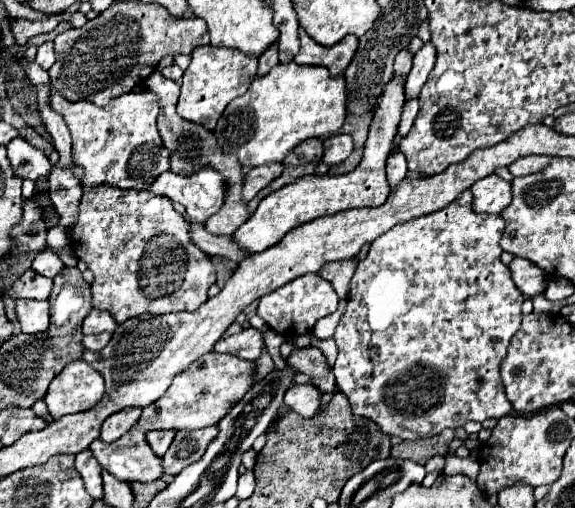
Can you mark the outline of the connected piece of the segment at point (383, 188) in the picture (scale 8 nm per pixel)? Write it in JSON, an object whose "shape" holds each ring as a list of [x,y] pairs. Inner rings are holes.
{"shape":[[[393,76],[389,84],[385,86],[385,92],[377,98],[377,104],[373,108],[373,120],[371,120],[367,148],[365,148],[365,156],[361,164],[353,172],[347,172],[347,174],[303,176],[283,186],[281,190],[269,194],[267,198],[261,200],[255,214],[245,224],[241,224],[241,228],[233,234],[237,244],[241,244],[241,248],[245,248],[247,252],[257,254],[257,252],[263,252],[275,246],[289,230],[301,224],[307,224],[309,220],[331,216],[331,214],[351,210],[351,208],[385,204],[391,192],[389,182],[385,178],[385,160],[393,148],[393,138],[397,134],[403,104],[405,104],[405,78],[401,80],[401,76]]]}

